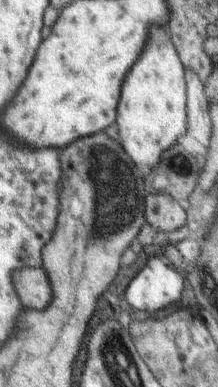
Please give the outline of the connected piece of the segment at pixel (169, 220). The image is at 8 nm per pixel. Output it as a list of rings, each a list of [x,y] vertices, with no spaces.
[[[157,193],[144,196],[144,210],[147,222],[161,232],[171,232],[186,224],[186,212],[168,194]]]

